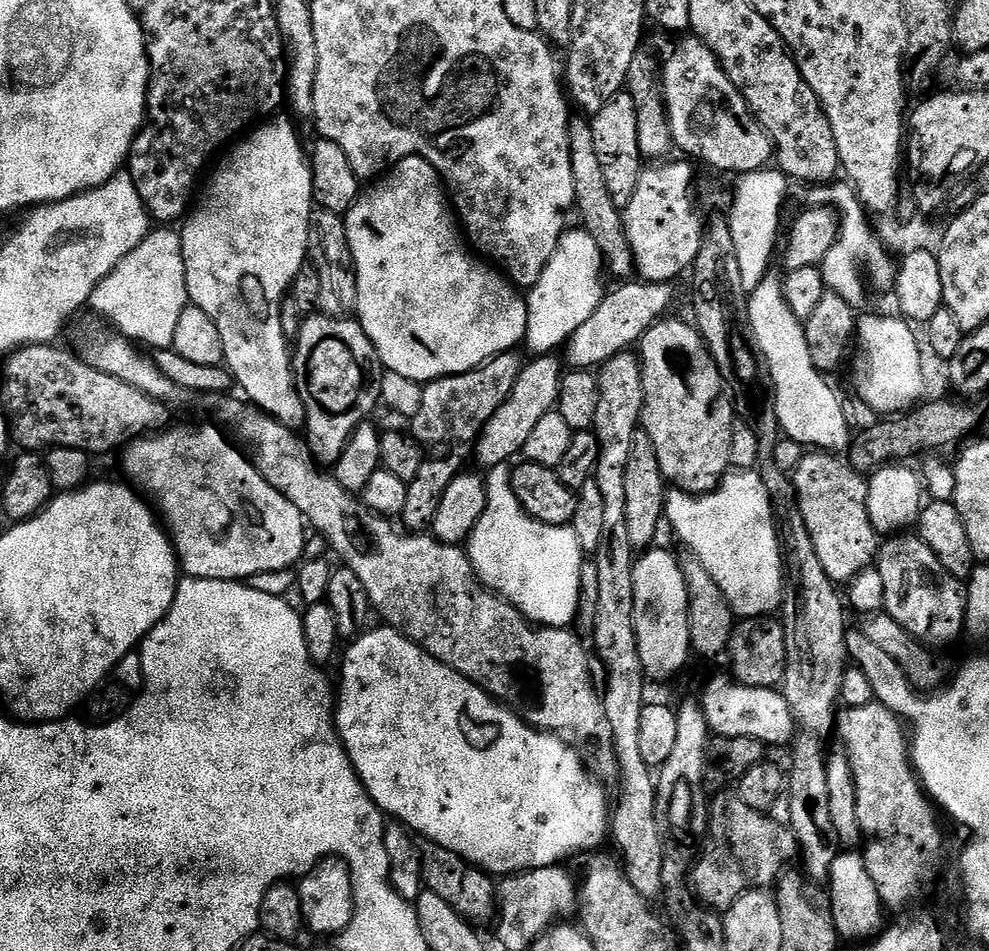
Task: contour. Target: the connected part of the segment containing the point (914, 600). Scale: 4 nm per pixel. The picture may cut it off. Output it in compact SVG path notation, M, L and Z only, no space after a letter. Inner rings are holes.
M896 534L885 539L880 546L878 567L882 574L882 583L886 585L886 598L884 599L886 611L889 616L898 622L906 631L920 641L921 644L932 650L941 650L947 644L952 644L960 635L965 635L966 621L968 619L968 593L965 585L952 576L938 562L934 550L926 546L926 542L919 535Z

